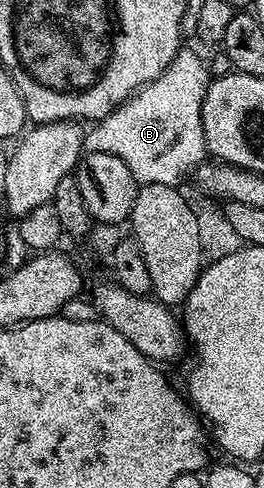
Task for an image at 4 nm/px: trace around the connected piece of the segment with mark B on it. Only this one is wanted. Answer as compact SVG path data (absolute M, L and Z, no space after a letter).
M179 50L168 69L151 83L145 83L134 92L117 111L97 120L83 134L85 152L112 153L121 158L139 184L168 184L179 186L181 180L205 162L208 152L204 141L202 106L206 90L210 88L212 75L206 72L206 63L194 51Z

